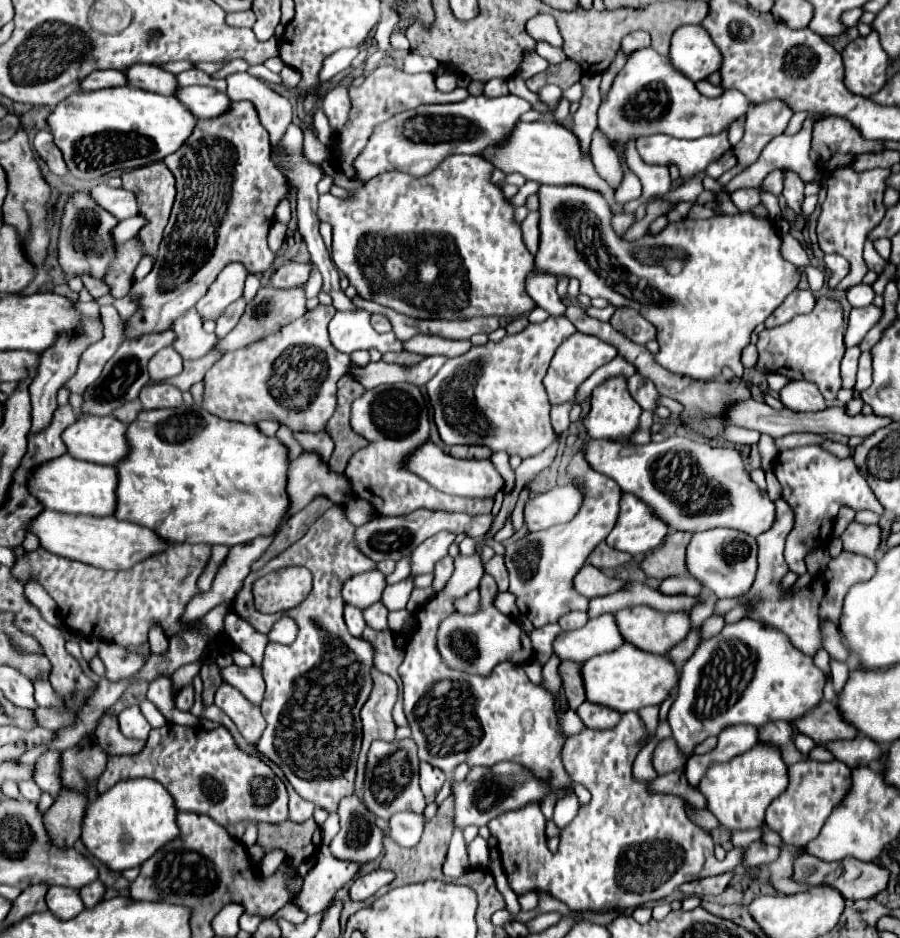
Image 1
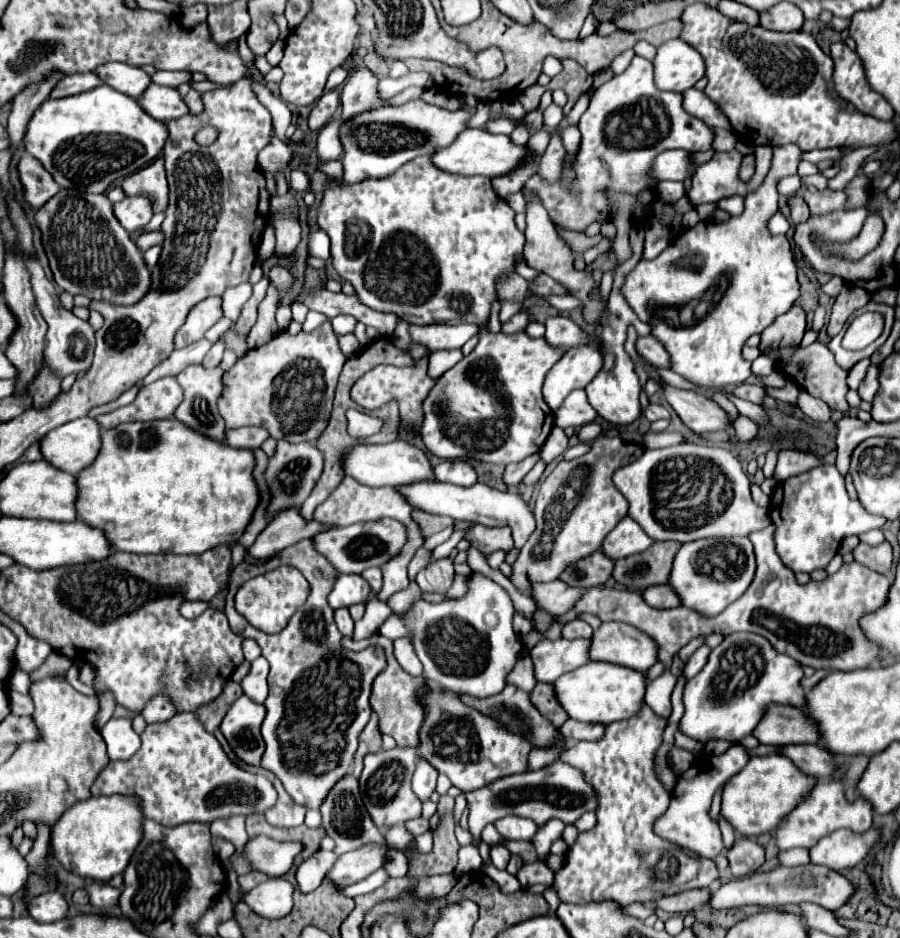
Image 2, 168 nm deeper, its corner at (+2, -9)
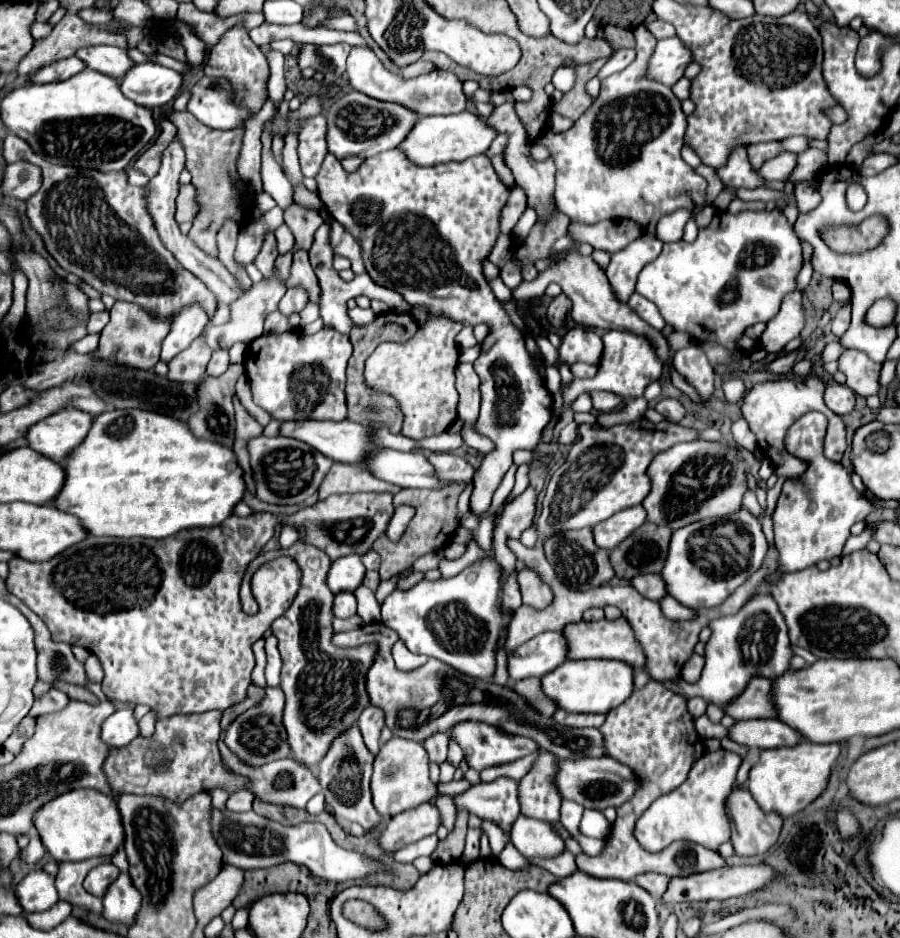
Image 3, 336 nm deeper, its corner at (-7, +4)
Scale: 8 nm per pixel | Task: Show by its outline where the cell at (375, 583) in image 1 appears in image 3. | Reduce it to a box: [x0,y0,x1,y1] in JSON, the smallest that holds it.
[328,554,366,594]

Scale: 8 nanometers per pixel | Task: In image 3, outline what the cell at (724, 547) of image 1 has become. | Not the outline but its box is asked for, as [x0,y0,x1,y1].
[662,510,768,608]

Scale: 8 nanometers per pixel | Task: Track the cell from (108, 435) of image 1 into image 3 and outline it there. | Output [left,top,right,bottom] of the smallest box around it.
[26,408,94,462]

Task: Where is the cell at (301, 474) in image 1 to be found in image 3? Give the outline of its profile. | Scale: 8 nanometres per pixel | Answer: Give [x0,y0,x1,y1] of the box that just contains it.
[280,524,300,548]

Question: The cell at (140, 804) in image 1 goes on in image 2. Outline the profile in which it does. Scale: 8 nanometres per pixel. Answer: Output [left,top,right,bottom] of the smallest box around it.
[49,797,143,881]

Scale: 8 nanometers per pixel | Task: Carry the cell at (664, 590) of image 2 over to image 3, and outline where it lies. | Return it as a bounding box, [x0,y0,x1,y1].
[630,574,668,600]

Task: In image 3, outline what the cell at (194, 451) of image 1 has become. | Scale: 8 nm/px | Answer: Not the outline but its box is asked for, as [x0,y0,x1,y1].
[56,410,246,538]

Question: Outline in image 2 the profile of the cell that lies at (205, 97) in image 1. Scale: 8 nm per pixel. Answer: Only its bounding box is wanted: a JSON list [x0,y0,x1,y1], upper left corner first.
[137,83,187,121]

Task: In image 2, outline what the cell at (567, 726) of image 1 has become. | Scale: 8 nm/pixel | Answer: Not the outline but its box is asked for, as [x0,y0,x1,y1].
[527,749,559,771]

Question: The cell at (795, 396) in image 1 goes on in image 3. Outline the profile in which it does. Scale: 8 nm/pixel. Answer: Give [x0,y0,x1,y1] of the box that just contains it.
[824,384,854,414]

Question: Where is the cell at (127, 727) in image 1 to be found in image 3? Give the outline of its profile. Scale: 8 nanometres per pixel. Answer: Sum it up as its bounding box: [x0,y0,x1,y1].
[102,708,140,748]

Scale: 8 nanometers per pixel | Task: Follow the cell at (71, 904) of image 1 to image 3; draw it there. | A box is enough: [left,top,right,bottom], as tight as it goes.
[16,870,60,912]

